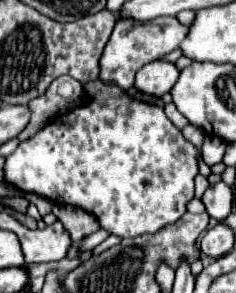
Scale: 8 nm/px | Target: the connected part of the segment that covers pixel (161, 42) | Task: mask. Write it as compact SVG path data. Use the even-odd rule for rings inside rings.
M163 16L147 22L135 22L127 32L121 32L121 20L115 24L115 30L105 46L103 58L101 58L101 80L115 82L119 88L131 90L135 86L135 74L141 66L147 62L153 62L157 58L163 58L165 54L179 48L179 44L189 34L189 28L183 26L173 16Z

